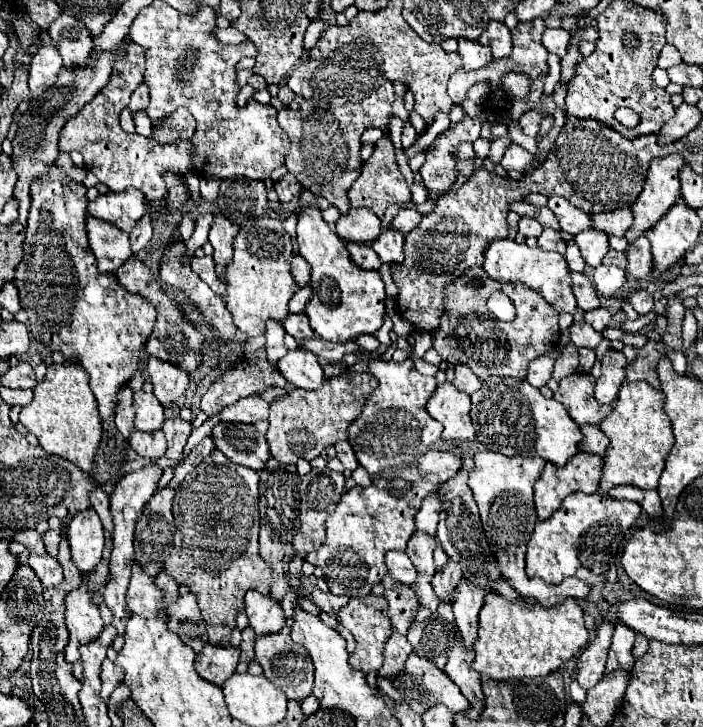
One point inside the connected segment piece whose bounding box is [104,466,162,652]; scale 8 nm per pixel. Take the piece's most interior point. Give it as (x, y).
(129, 497)

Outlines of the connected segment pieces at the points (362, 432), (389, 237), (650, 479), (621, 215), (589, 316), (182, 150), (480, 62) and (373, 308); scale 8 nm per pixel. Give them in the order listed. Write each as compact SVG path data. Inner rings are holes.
M399 337L398 348L407 353L404 362L382 362L370 364L370 374L374 374L380 386L370 394L364 412L350 424L348 440L354 446L360 466L368 470L370 476L402 464L414 464L442 434L442 424L426 412L426 402L436 390L434 376L422 376L414 368L414 349L406 338Z
M390 228L390 230L382 232L382 234L370 244L370 248L380 256L382 262L392 264L392 262L402 262L402 260L404 260L402 244L404 244L404 234L402 234L402 232L394 232L394 230Z
M624 382L618 400L614 404L614 412L600 422L600 430L610 438L610 446L606 450L604 470L598 492L608 494L610 488L616 486L638 486L638 488L656 488L660 474L664 470L664 462L674 446L674 434L670 428L670 418L664 412L664 392L656 390L648 382Z
M628 208L614 210L614 212L602 212L602 214L592 216L592 228L622 238L626 234L626 230L632 226L632 220L634 218L632 218L632 212Z
M600 306L600 308L596 308L596 310L586 312L584 320L586 320L590 326L594 326L598 332L602 332L602 330L608 326L608 322L610 322L610 312Z
M126 40L126 56L114 64L114 72L110 76L110 84L90 100L76 116L72 116L58 140L58 148L62 152L78 150L84 156L84 166L92 172L102 184L106 184L112 192L124 192L126 188L140 190L148 202L162 200L166 196L166 186L162 182L162 172L190 172L190 154L194 152L192 142L176 144L160 144L152 138L144 138L140 134L128 134L120 128L120 112L128 106L130 94L144 80L144 52L142 46Z
M458 40L458 44L458 56L462 58L464 70L478 70L492 60L492 52L484 44L478 44L474 40Z
M304 208L296 228L298 252L312 266L312 298L306 304L312 330L330 342L354 340L360 334L374 334L384 318L384 282L376 270L358 268L331 226L324 222L320 208Z

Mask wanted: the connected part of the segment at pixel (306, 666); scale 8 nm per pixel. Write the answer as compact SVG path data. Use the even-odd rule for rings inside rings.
M284 626L282 630L270 634L270 636L260 636L256 638L256 662L262 666L264 676L278 686L288 698L294 700L304 700L310 692L312 692L312 684L314 684L314 668L312 668L312 660L306 654L306 650L298 644L292 642L290 638L290 628Z

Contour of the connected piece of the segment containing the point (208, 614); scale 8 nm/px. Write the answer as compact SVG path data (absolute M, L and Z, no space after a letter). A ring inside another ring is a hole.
M214 450L182 480L172 512L176 522L174 552L164 564L164 572L196 594L210 642L228 646L236 612L244 608L246 590L256 588L270 594L272 586L272 564L262 560L258 550L258 472L236 466ZM246 490L248 504L240 504Z

